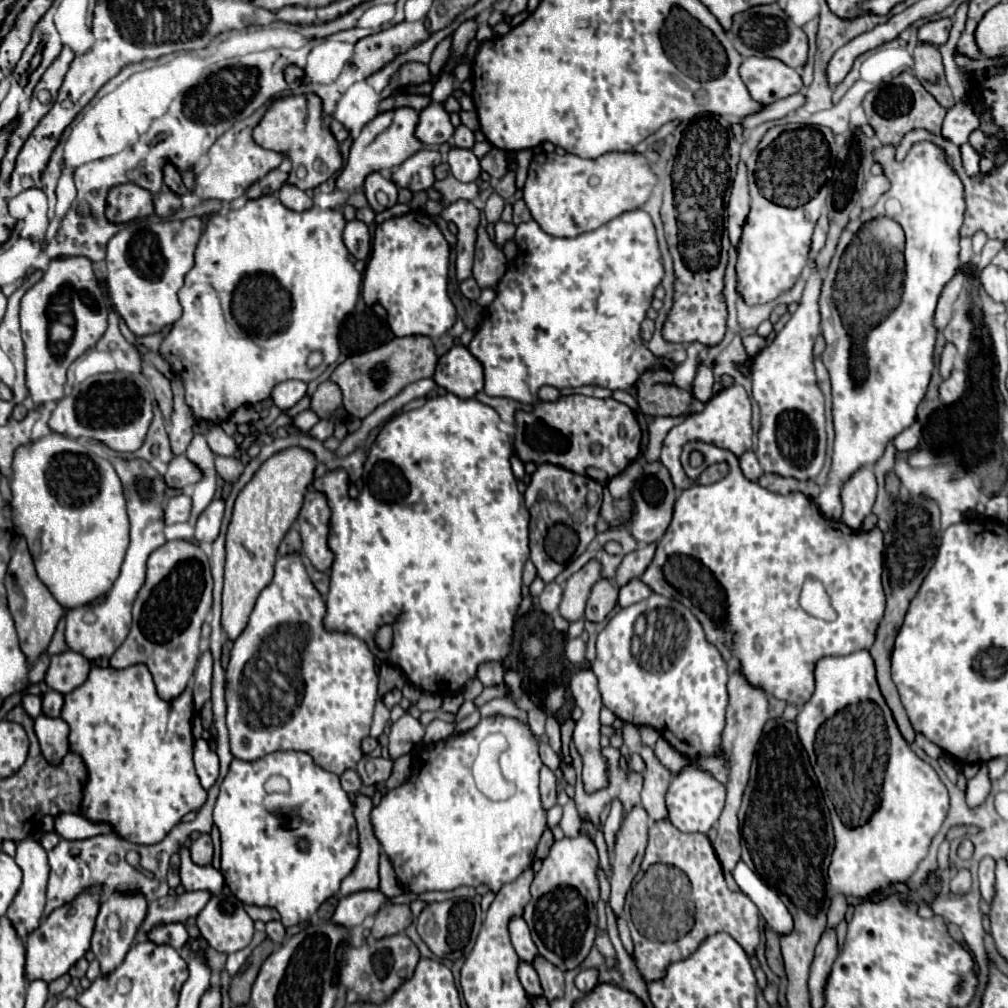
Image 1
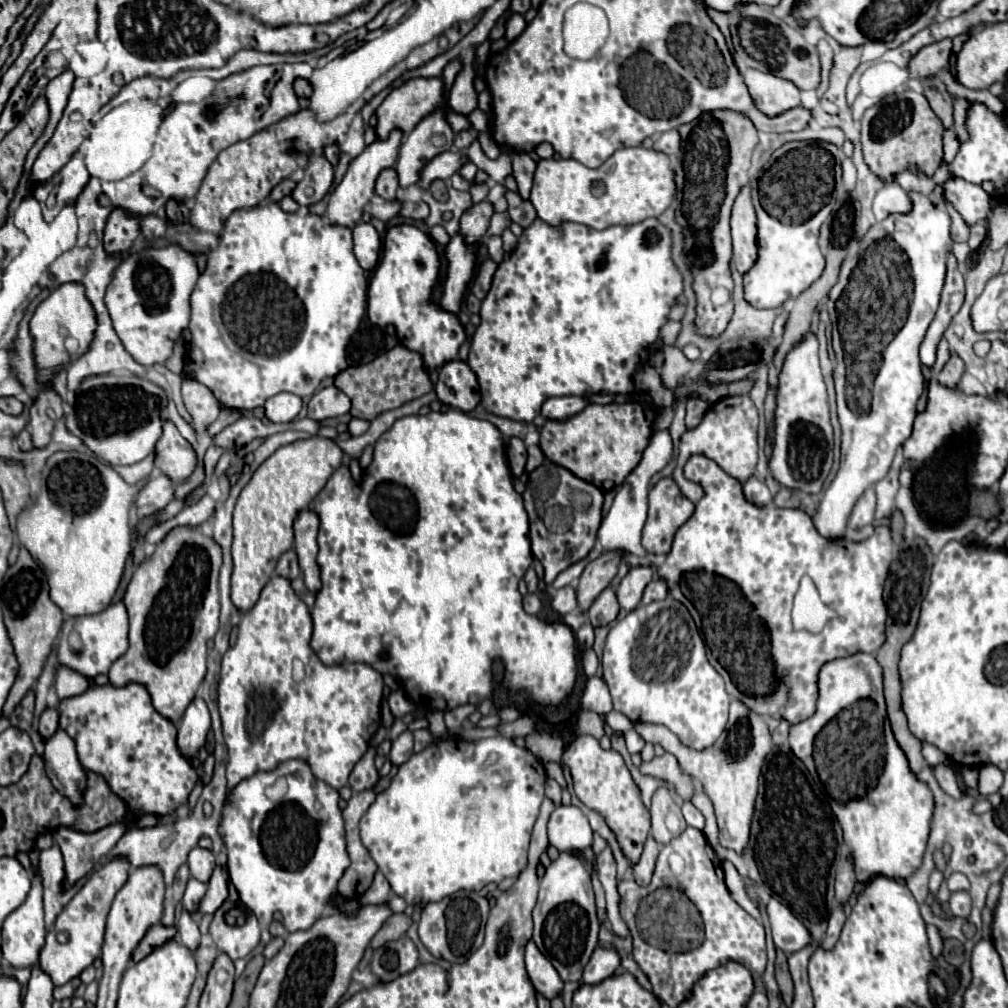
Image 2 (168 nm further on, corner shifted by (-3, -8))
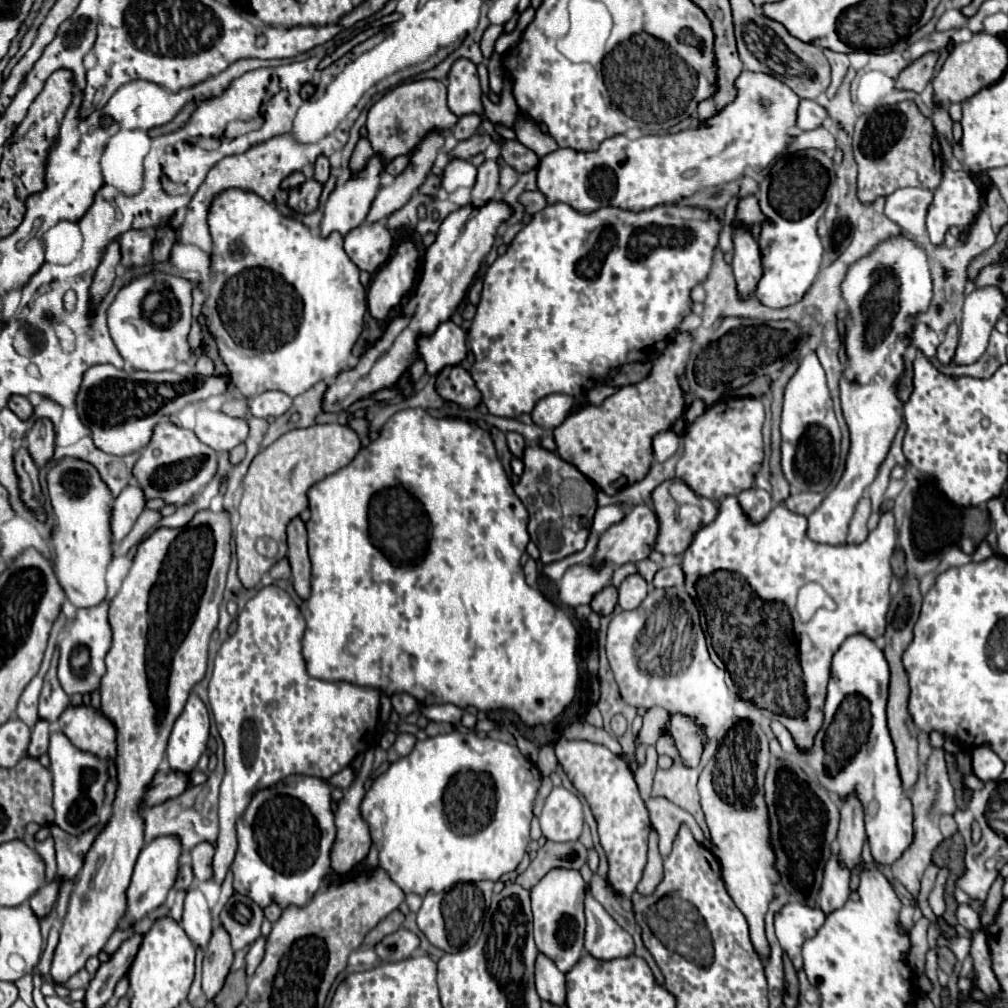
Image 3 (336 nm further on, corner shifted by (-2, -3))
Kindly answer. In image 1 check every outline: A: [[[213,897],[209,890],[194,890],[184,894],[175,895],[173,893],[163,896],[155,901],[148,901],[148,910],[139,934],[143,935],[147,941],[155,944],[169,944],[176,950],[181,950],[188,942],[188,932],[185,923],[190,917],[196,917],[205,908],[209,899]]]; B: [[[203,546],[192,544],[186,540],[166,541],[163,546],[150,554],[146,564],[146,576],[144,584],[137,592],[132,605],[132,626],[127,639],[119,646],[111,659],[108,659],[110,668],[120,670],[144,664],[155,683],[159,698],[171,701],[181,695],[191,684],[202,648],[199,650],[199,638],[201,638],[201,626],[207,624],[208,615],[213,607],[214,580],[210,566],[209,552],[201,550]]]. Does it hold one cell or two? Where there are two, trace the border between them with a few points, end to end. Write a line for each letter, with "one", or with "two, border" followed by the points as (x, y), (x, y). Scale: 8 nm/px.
A: two, border (184, 923), (179, 921), (159, 923), (145, 936)
B: one

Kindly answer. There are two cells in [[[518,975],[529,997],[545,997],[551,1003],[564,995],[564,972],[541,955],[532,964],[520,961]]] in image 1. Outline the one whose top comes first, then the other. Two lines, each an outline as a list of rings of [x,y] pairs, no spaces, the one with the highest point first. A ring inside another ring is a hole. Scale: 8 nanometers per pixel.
[[[541,955],[534,958],[532,966],[538,974],[544,997],[548,1003],[562,998],[564,995],[564,972]]]
[[[520,961],[518,968],[519,980],[523,988],[532,998],[544,997],[538,974],[532,964]]]

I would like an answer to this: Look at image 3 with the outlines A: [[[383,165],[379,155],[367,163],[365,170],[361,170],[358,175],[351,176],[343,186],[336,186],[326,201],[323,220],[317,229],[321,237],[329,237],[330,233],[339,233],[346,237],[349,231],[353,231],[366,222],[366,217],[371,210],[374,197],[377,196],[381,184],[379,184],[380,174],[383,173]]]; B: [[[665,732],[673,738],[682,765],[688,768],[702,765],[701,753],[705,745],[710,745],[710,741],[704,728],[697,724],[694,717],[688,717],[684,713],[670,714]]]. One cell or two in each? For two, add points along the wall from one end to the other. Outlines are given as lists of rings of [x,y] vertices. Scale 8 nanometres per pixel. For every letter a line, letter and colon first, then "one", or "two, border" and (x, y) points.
A: one
B: one

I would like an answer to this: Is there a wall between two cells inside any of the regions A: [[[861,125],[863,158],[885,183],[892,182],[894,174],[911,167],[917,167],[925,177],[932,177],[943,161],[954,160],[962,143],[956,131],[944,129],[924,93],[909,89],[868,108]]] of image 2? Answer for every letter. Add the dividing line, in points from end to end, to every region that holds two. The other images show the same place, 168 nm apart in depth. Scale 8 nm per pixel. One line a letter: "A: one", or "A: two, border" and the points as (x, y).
A: two, border (945, 129), (942, 135), (943, 160)

